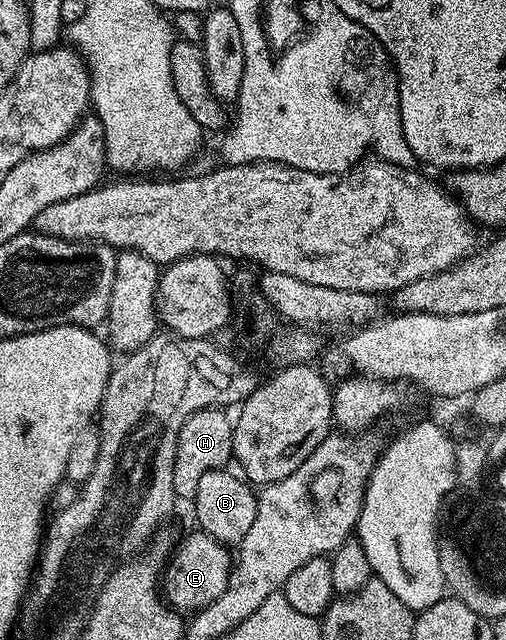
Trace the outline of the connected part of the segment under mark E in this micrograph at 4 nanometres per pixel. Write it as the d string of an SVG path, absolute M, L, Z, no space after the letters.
M192 529L192 532L174 547L168 561L162 571L163 598L169 607L181 613L195 613L222 597L228 575L232 571L234 555L225 544L214 541L214 537L210 537L205 531Z

